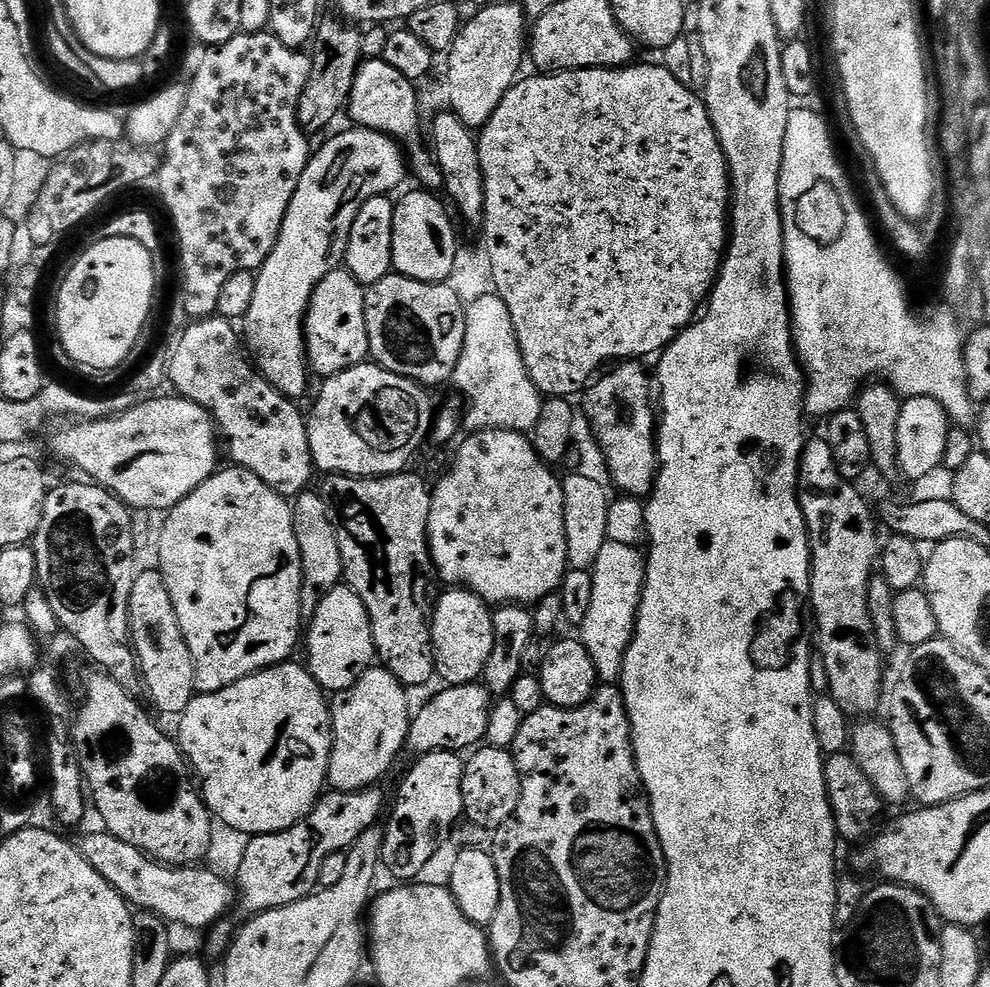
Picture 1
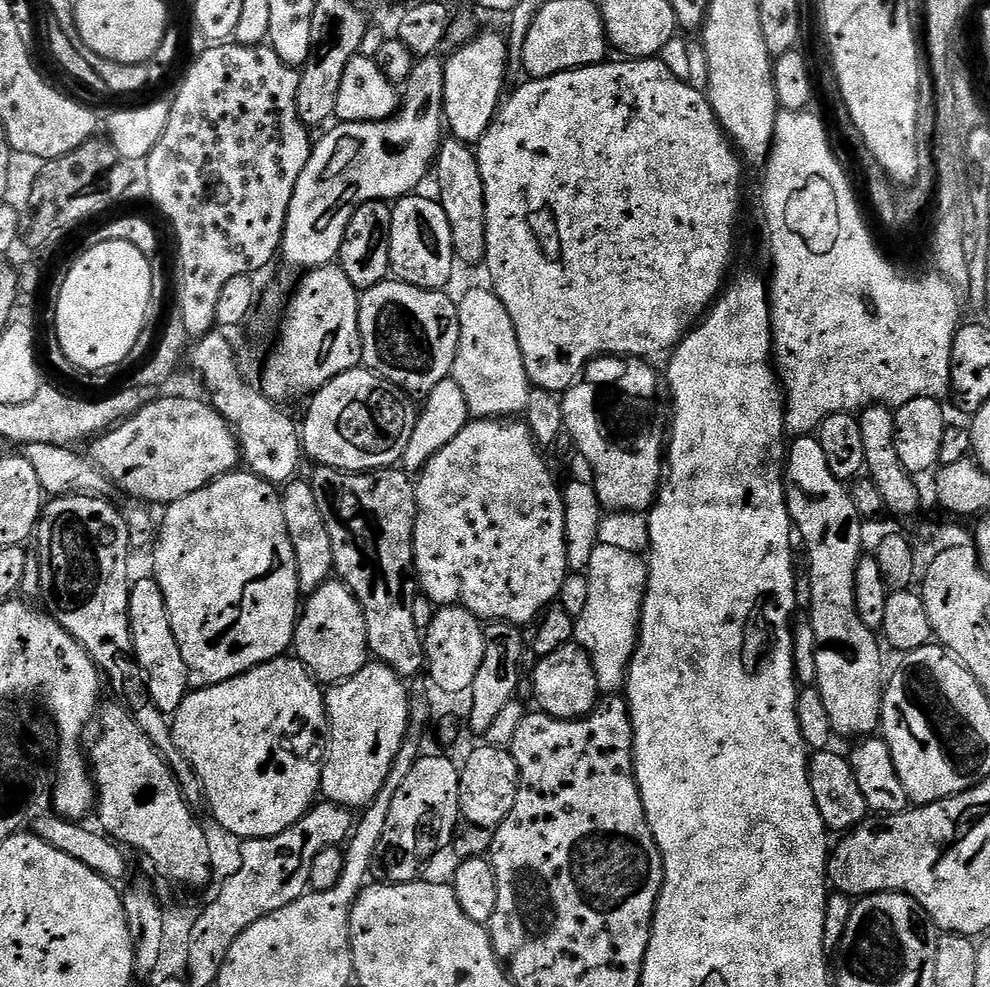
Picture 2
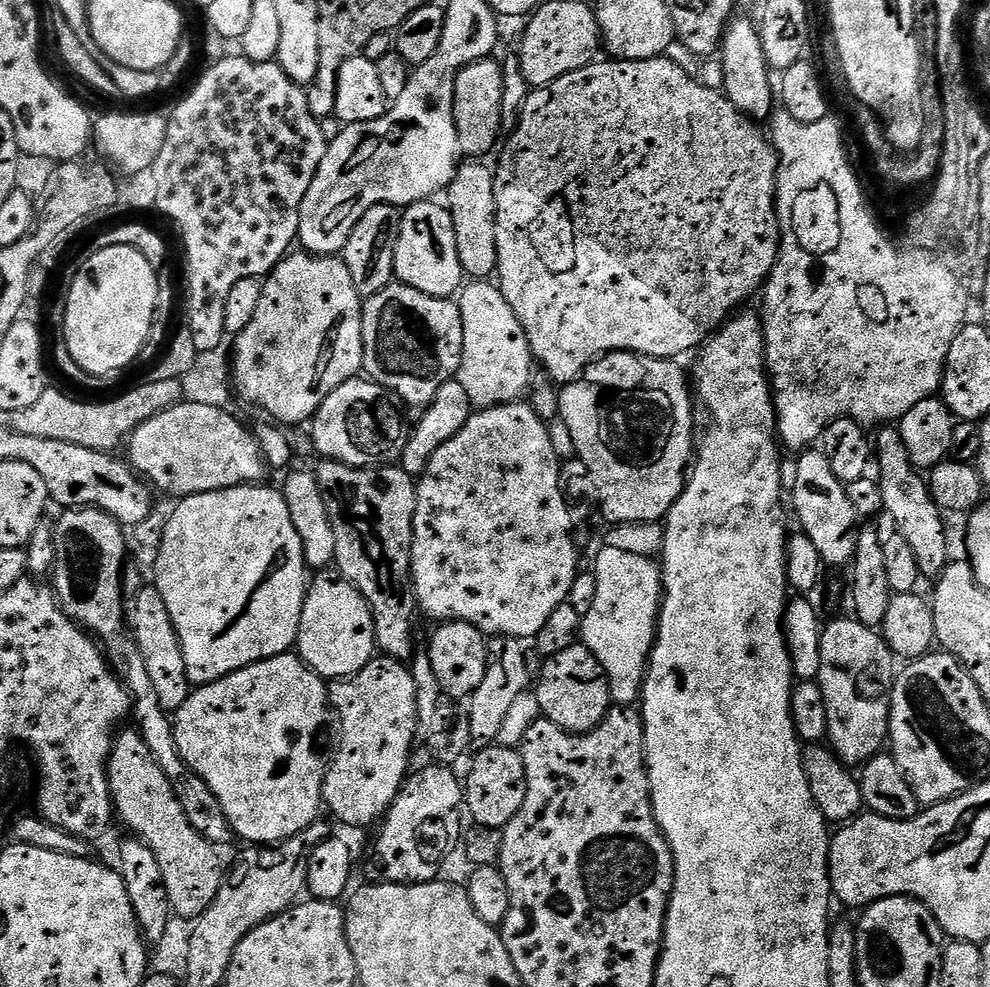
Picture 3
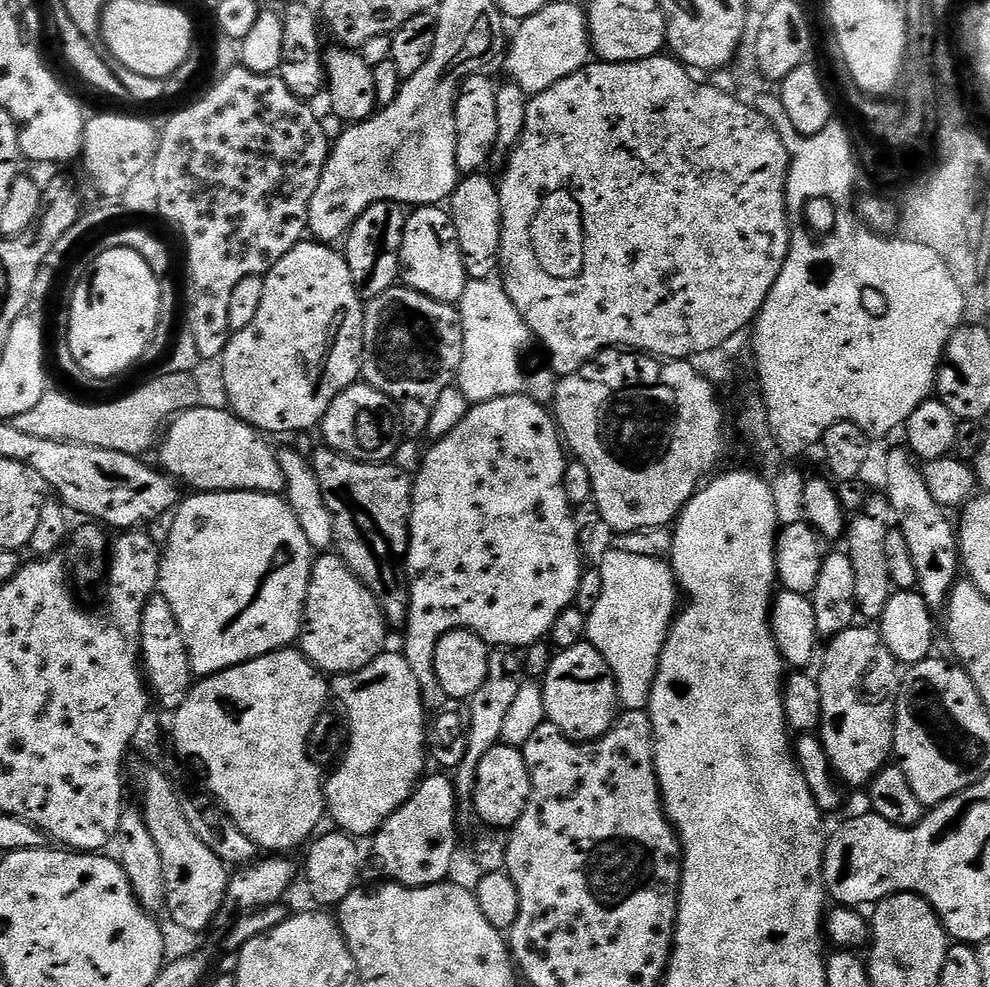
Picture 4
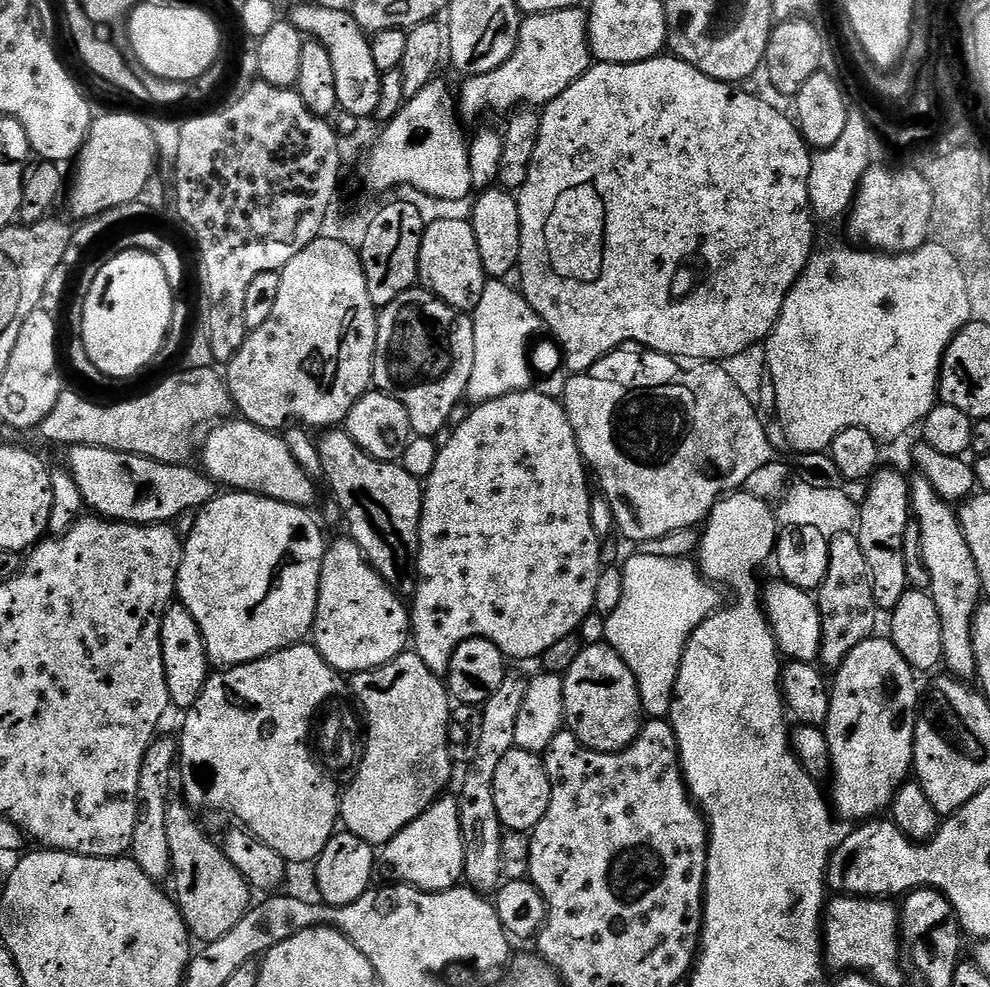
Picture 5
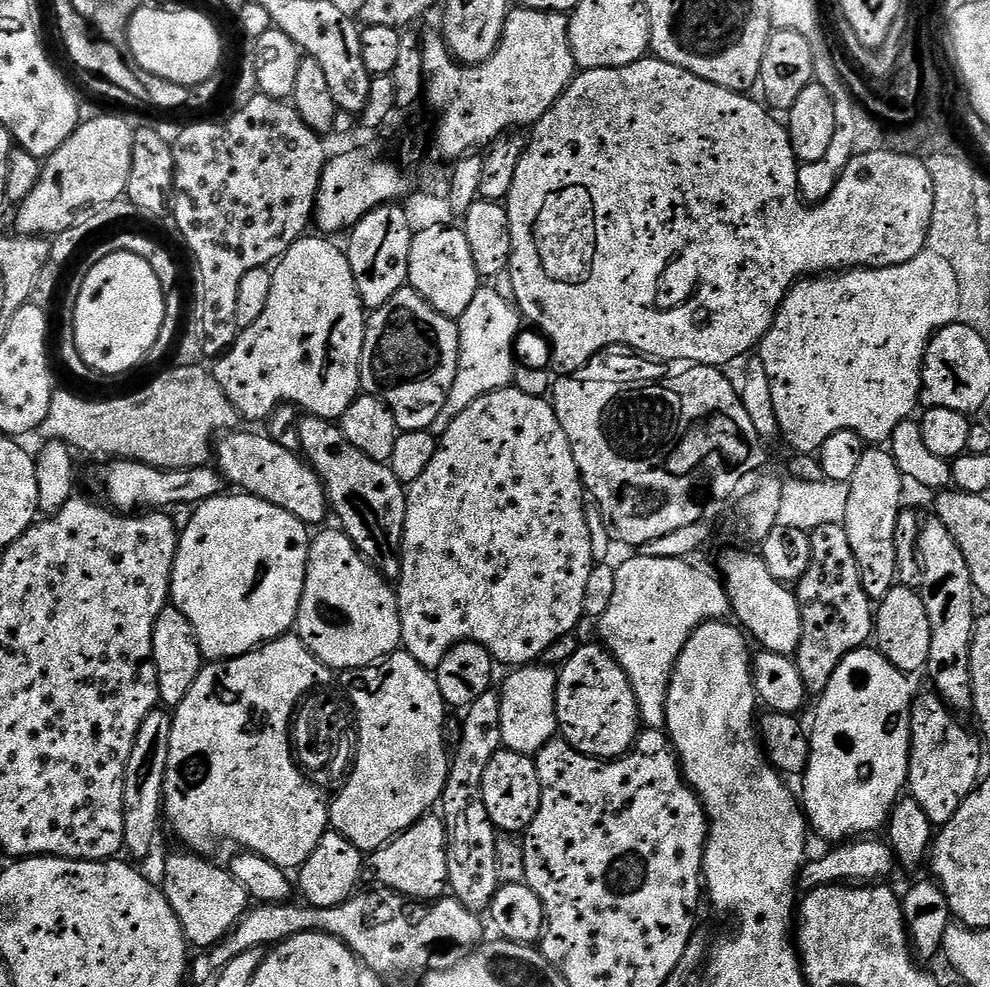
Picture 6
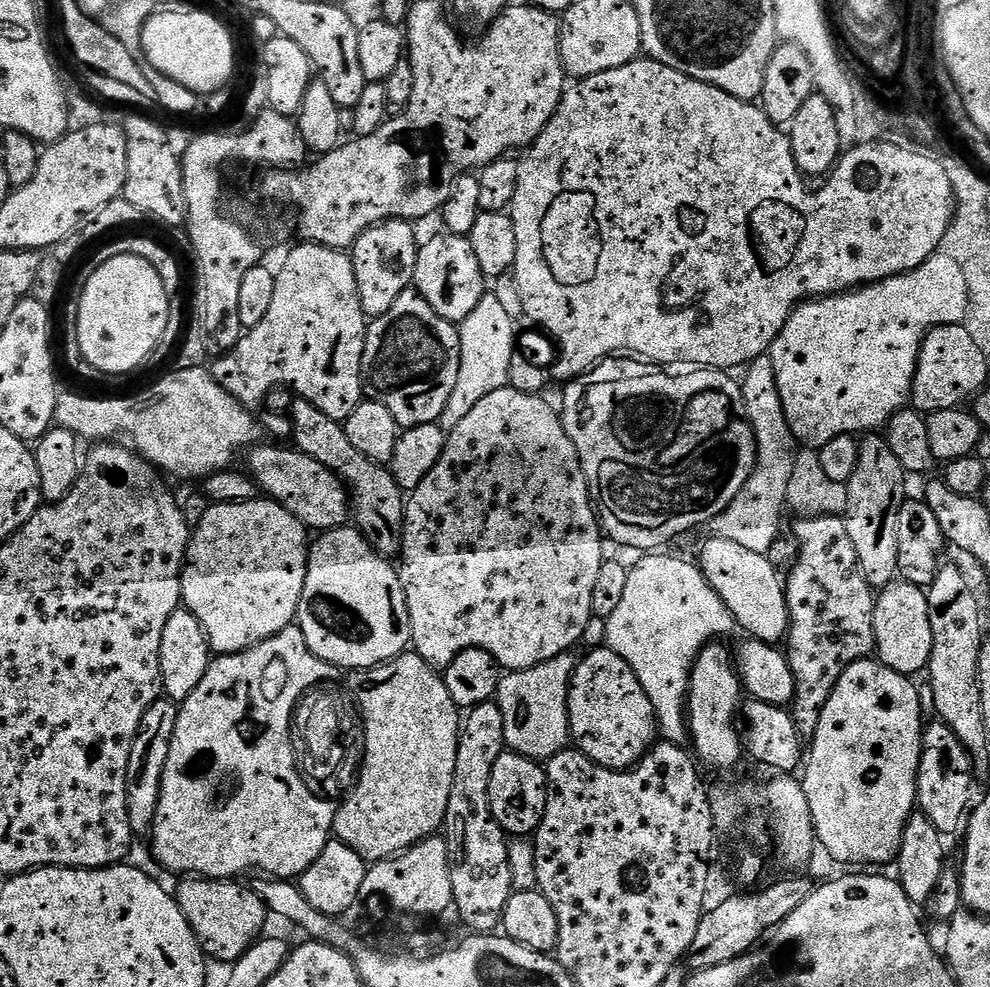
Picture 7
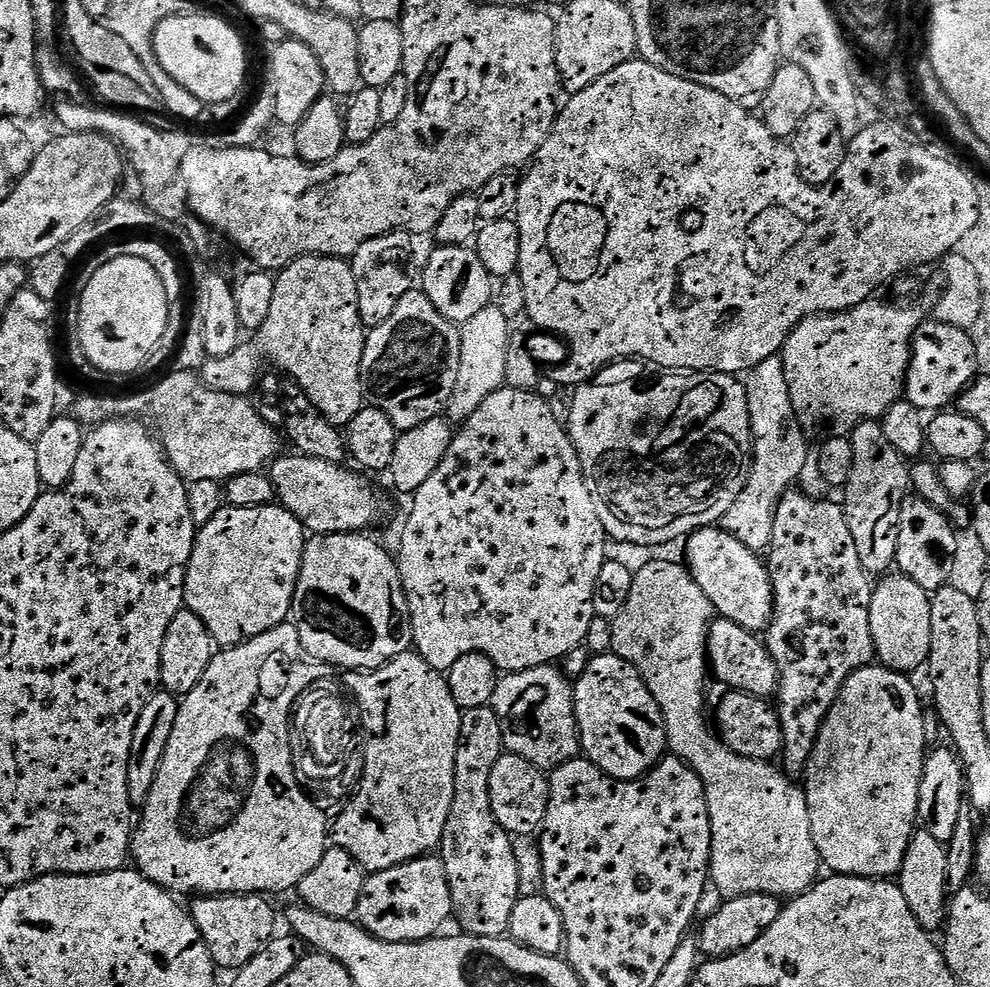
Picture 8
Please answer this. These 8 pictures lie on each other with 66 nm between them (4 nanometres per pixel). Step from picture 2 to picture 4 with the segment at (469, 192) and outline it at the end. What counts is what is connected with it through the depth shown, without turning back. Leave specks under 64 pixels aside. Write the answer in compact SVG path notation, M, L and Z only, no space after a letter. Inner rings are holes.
M468 174L457 183L454 195L451 197L450 204L456 209L451 209L450 215L456 231L458 232L458 242L464 255L464 269L468 271L469 277L473 280L487 280L493 275L492 271L497 271L500 257L500 197L497 185L490 177L485 174Z

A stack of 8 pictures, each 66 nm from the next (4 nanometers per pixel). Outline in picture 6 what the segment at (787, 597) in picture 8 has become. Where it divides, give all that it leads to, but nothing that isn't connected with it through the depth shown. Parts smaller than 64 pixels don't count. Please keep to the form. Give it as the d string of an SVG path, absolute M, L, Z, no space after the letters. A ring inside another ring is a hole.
M843 524L822 526L814 532L812 564L798 581L794 593L804 619L804 636L801 638L800 647L794 653L794 659L809 693L819 694L826 690L826 686L830 686L830 678L834 678L834 670L838 670L842 658L865 647L874 636L874 604L862 586L860 563L856 561L856 555L850 546L848 529Z

